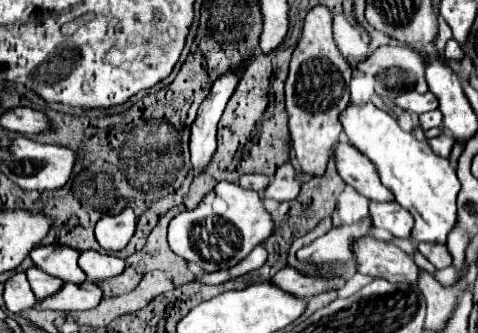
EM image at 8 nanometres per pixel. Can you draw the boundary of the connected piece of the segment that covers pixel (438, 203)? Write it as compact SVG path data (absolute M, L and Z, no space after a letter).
M349 103L349 107L341 115L341 125L349 137L349 143L377 165L381 181L393 191L395 201L415 217L413 239L447 243L447 235L457 223L455 199L461 189L451 161L435 155L429 143L417 141L411 131L403 131L399 127L395 117L391 117L387 111L377 109L373 103Z

